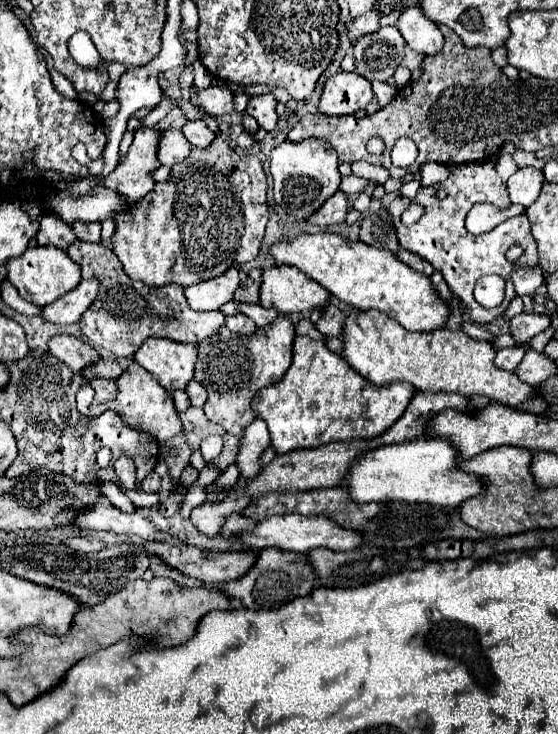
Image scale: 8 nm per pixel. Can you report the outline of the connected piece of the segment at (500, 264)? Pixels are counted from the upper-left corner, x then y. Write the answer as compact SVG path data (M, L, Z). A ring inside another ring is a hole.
M491 160L469 162L469 166L451 166L447 180L443 180L435 186L423 186L413 200L409 200L405 196L399 196L387 206L387 210L393 218L393 226L395 226L395 232L397 232L397 238L399 238L399 246L413 252L413 254L419 254L423 260L431 262L431 266L443 274L443 278L449 284L451 292L457 298L461 298L461 302L467 306L467 314L471 316L471 320L485 326L485 324L493 322L495 318L499 318L507 310L509 302L515 298L515 288L509 282L511 270L515 266L535 266L539 262L539 258L537 258L537 244L535 244L535 238L531 234L531 226L529 226L529 220L527 220L525 214L505 220L503 224L499 224L497 228L493 228L487 234L481 234L481 236L469 234L467 228L465 228L465 216L473 208L473 204L477 204L477 202L489 202L497 208L509 208L511 206L507 188L501 182L501 178L499 178L499 174L497 174ZM439 188L447 190L445 200L435 198L435 192ZM411 202L417 202L417 204L425 206L425 214L421 216L421 220L417 224L407 228L401 222L401 214L403 214L403 210L409 208ZM515 244L523 248L523 256L517 262L509 262L505 254ZM485 274L497 274L497 276L505 278L505 282L507 282L505 300L497 308L483 308L473 298L475 282Z

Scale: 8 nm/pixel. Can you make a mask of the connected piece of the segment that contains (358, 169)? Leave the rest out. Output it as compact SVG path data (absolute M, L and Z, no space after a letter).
M365 160L351 164L351 172L355 176L359 176L359 178L365 178L365 180L371 180L371 182L379 182L379 184L383 184L389 178L389 170L385 170L381 166L373 166L373 164L365 162Z

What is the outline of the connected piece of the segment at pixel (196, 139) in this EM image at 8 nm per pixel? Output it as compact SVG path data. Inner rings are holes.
M203 120L187 122L187 124L181 128L181 132L183 132L185 138L187 138L193 146L197 146L197 148L207 148L207 146L213 142L213 138L215 138L215 134L207 128L207 124L205 124Z

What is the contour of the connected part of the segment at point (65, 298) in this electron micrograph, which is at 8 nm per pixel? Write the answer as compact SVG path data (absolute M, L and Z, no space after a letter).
M83 280L73 290L69 290L69 294L63 294L57 302L43 306L39 316L53 324L73 324L77 322L77 318L81 318L85 308L91 306L91 302L97 296L97 290L97 280Z

